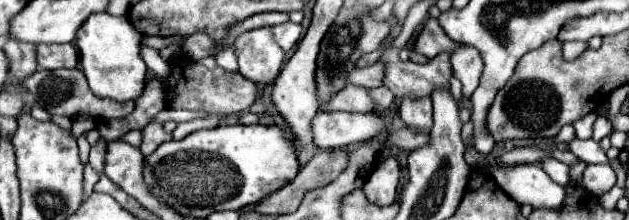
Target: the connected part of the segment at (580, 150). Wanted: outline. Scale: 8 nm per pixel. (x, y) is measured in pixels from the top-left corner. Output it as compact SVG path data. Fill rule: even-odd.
M575 138L568 144L569 150L587 164L608 164L609 159L600 144L592 138L580 140Z

